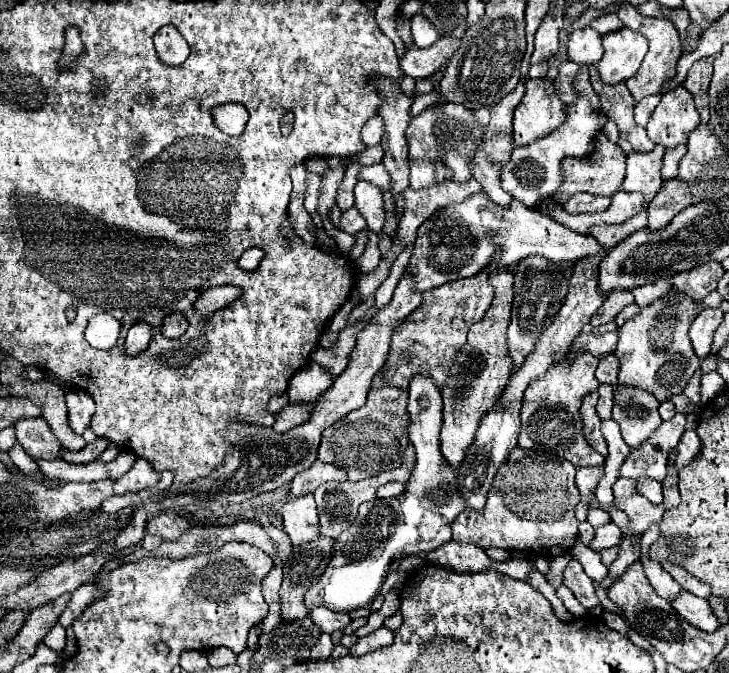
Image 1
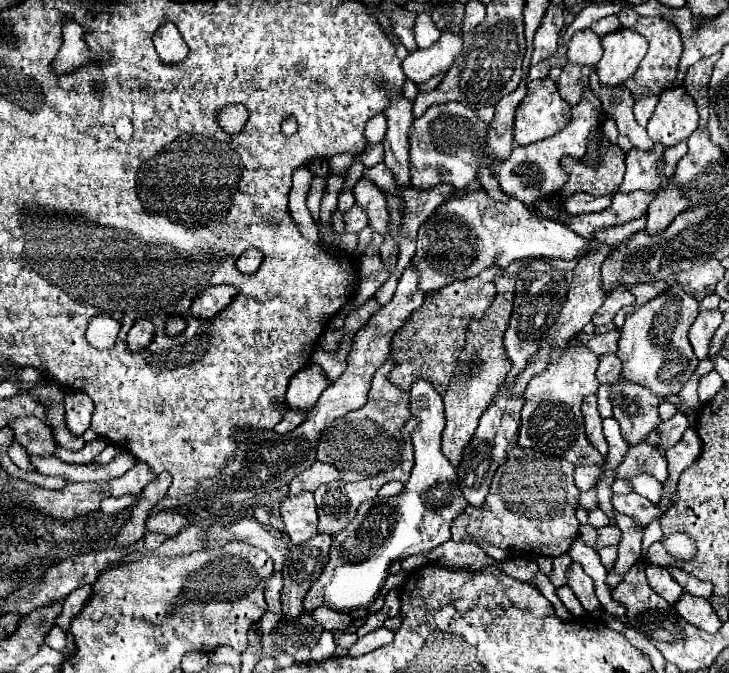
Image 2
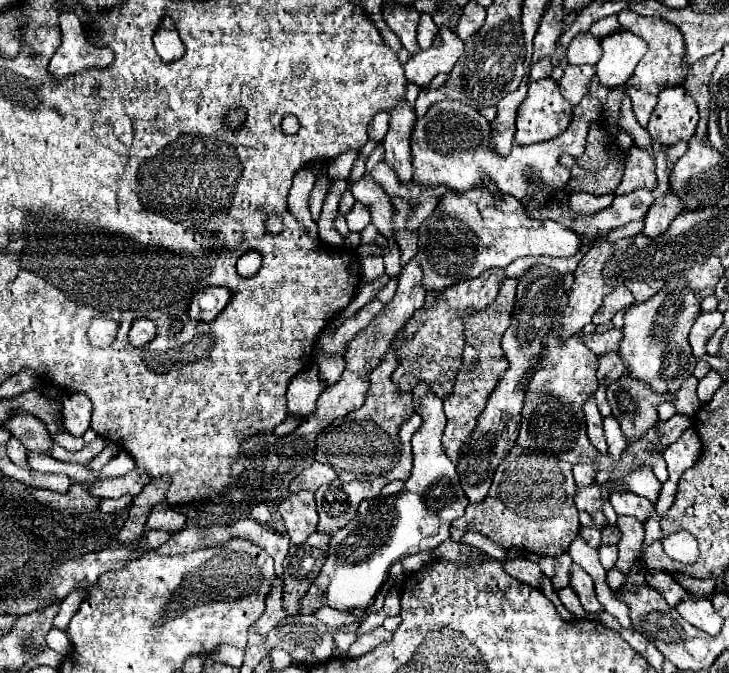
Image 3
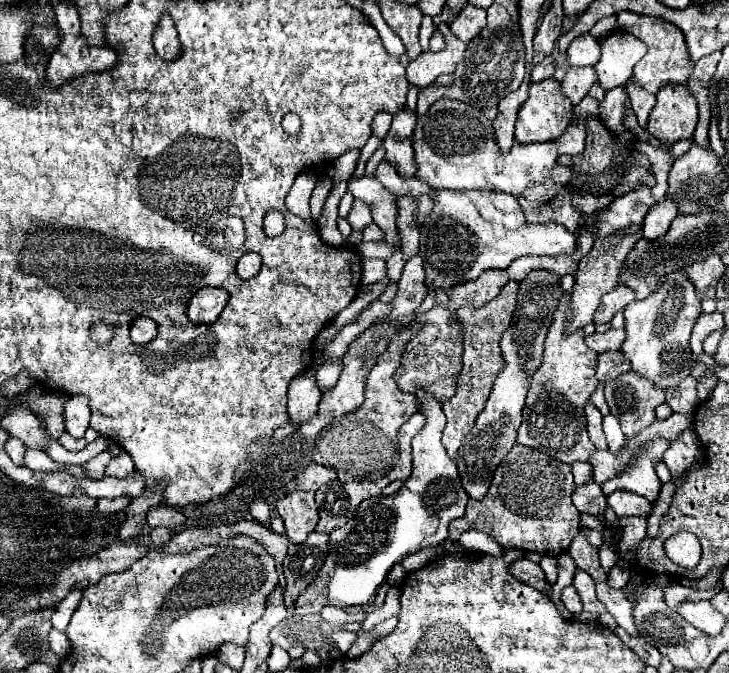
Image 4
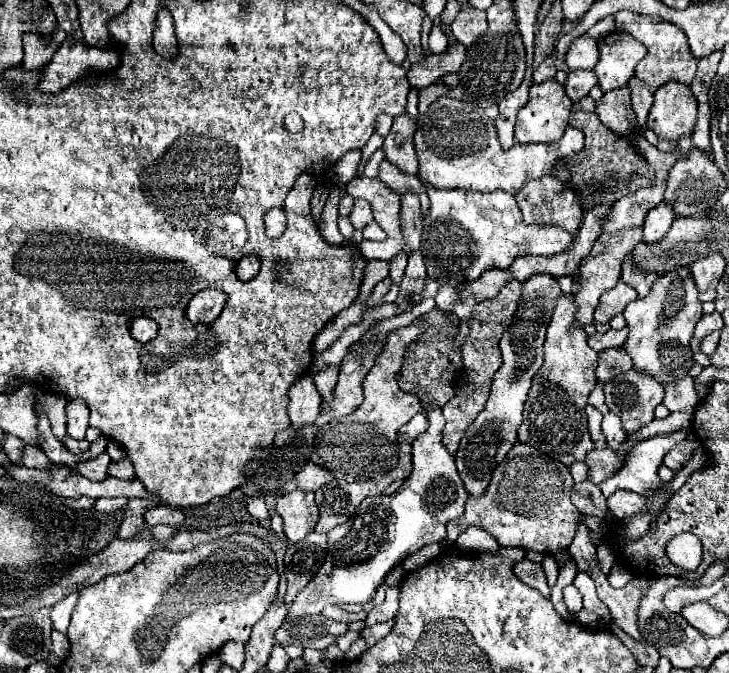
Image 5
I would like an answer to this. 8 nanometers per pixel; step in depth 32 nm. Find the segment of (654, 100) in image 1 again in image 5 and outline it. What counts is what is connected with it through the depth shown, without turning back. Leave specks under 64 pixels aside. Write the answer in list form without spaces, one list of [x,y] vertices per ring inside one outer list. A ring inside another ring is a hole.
[[[636,76],[628,82],[628,86],[632,86],[632,106],[634,106],[638,124],[640,124],[640,128],[644,128],[644,126],[646,126],[648,110],[650,110],[652,102],[654,102],[654,98],[652,98],[652,90],[650,90],[640,78],[636,78]]]

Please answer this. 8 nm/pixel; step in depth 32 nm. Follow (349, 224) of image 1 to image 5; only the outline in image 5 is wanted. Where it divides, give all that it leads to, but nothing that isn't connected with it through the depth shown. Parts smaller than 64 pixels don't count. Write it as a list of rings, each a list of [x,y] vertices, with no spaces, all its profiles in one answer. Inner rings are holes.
[[[362,198],[354,200],[354,210],[350,214],[350,222],[354,228],[364,228],[368,222],[372,222],[372,208],[366,200],[362,200]]]

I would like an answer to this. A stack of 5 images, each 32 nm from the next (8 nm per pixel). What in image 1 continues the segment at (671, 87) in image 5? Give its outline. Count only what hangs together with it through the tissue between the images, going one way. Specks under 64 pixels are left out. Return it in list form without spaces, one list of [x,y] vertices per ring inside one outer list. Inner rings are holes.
[[[682,86],[664,92],[652,118],[648,120],[648,136],[664,148],[686,144],[690,132],[700,124],[698,110],[690,92]]]

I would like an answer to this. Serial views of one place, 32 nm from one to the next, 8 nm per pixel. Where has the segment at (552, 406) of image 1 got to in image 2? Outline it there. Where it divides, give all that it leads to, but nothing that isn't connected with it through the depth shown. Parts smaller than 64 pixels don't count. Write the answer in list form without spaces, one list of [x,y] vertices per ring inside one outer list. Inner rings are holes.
[[[576,338],[566,348],[552,348],[550,360],[544,372],[534,376],[524,392],[522,428],[518,444],[524,448],[536,448],[548,456],[560,456],[572,464],[600,464],[602,454],[588,442],[584,434],[584,416],[580,406],[588,394],[598,390],[594,376],[598,368],[598,356],[594,356]]]

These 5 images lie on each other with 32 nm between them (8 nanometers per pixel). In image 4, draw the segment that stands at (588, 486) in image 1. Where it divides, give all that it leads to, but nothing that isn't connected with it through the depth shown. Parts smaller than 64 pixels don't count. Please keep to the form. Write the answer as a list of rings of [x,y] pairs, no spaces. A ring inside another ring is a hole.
[[[576,462],[576,464],[572,464],[572,474],[574,474],[576,484],[586,484],[590,480],[592,466],[588,462]]]

